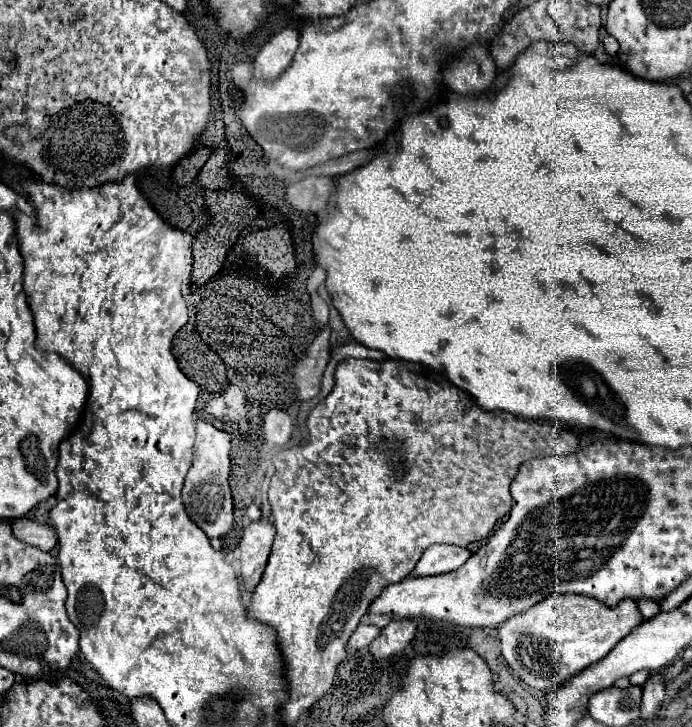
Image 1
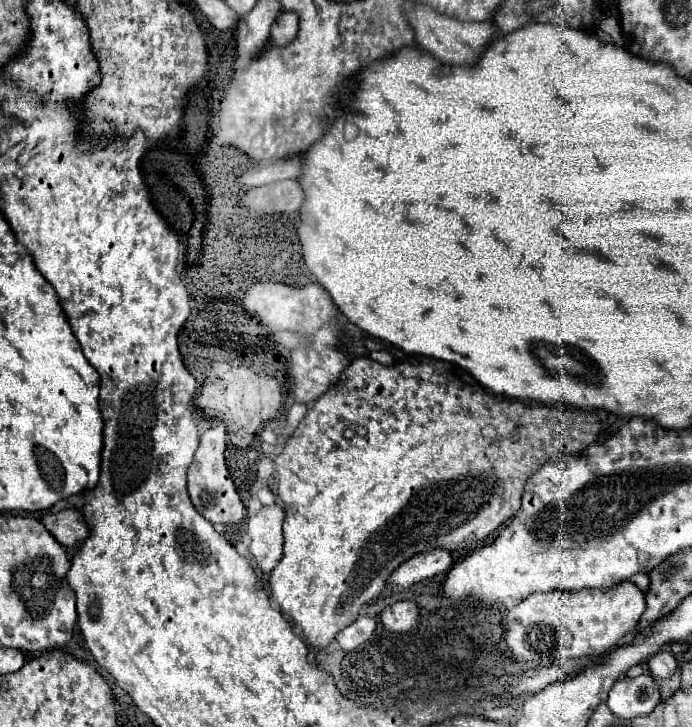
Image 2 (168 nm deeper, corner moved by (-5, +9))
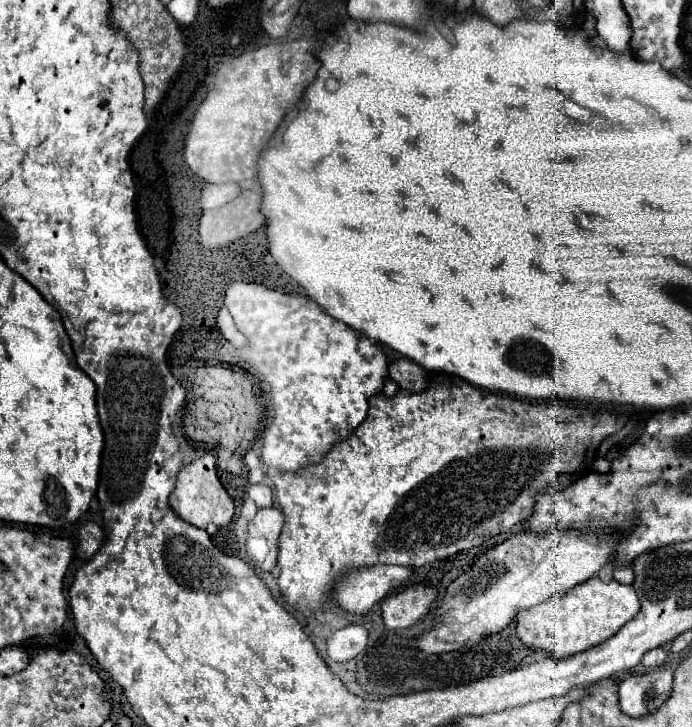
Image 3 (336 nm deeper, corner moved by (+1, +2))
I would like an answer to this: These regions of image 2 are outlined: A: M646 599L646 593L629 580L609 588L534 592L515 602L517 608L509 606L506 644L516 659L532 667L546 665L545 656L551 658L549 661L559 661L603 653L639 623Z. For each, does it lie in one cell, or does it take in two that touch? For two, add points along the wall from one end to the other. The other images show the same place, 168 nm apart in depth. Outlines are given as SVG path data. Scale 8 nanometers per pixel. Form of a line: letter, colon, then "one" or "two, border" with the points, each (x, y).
A: one

